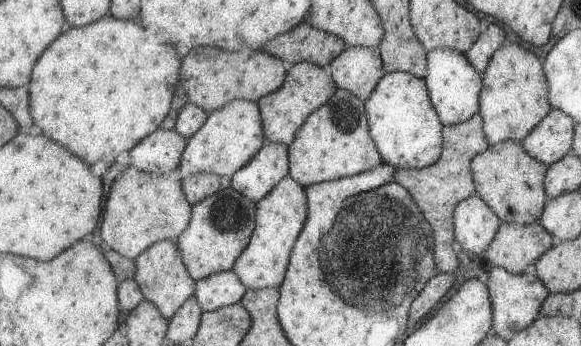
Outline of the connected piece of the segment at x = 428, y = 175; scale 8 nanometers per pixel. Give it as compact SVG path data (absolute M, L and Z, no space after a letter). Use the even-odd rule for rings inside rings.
M479 113L473 114L463 123L443 125L441 128L442 148L438 160L421 169L395 169L394 182L405 188L410 198L421 210L432 227L433 257L440 273L453 273L458 268L458 259L453 246L453 210L465 198L474 194L475 186L469 162L479 152L489 147L483 133L483 122Z

